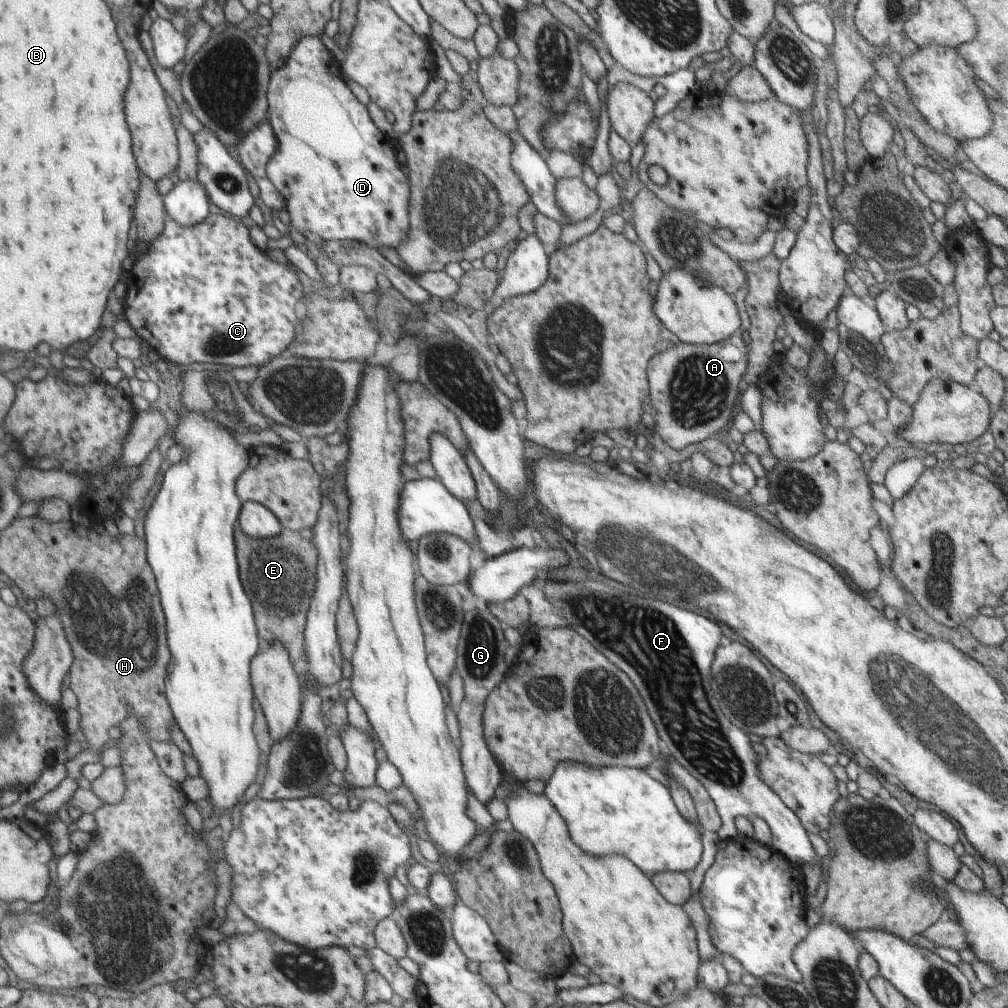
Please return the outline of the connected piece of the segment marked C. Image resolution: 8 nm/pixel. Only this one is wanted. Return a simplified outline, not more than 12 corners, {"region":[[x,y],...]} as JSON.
{"region":[[220,211],[167,220],[126,319],[176,364],[265,365],[303,286]]}

